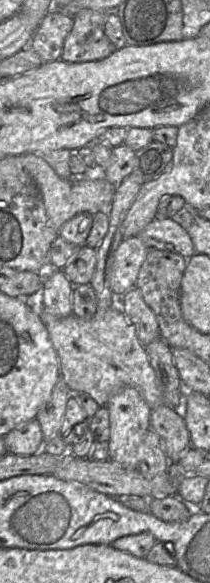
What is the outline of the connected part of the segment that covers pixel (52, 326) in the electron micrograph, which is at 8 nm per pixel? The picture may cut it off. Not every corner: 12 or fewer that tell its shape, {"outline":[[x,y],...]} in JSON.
{"outline":[[124,313],[40,314],[73,394],[165,403]]}

